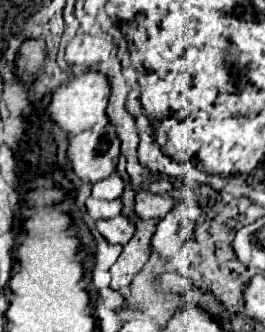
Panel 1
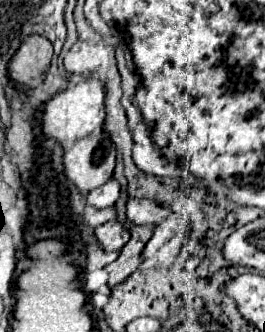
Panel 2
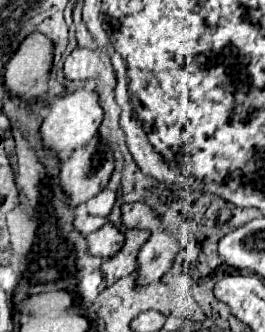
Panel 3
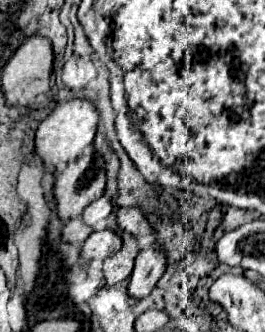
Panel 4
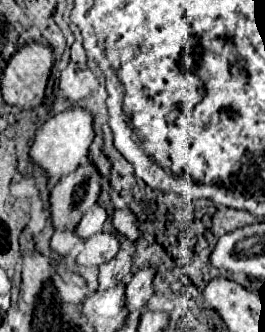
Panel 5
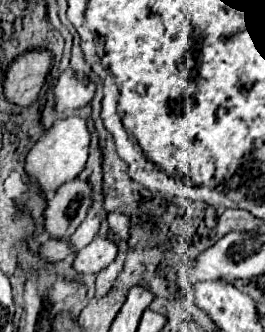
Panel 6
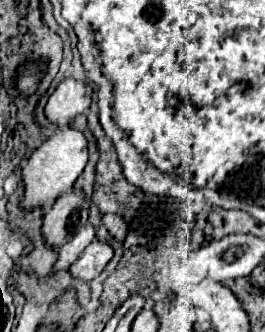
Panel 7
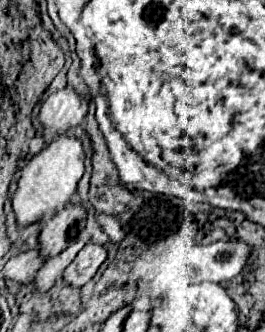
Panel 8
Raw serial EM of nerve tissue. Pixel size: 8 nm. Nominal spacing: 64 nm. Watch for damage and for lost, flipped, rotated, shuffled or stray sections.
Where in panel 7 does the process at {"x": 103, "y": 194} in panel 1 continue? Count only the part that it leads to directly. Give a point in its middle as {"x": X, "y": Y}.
{"x": 82, "y": 239}

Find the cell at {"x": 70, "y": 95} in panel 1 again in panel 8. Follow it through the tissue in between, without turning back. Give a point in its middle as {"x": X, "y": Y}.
{"x": 50, "y": 179}

